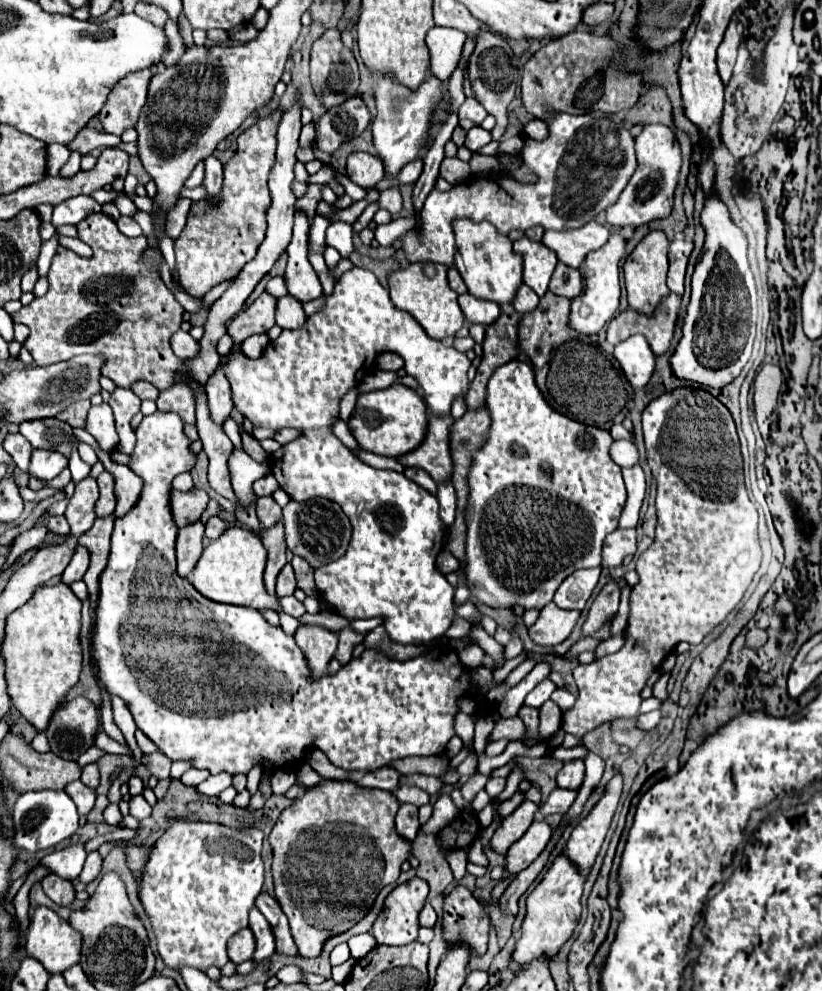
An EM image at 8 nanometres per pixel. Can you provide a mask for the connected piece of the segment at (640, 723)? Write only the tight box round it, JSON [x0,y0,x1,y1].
[636,710,660,732]

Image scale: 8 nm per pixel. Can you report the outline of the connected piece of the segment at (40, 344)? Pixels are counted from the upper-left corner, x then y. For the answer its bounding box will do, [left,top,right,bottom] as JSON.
[12,212,234,502]

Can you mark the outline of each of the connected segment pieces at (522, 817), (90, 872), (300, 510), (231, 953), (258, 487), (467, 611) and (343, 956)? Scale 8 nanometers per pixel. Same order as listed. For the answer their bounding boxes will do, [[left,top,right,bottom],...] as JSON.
[[490,800,538,854],[80,852,102,884],[284,500,352,570],[228,928,254,964],[254,478,278,496],[456,602,482,622],[330,944,350,966]]

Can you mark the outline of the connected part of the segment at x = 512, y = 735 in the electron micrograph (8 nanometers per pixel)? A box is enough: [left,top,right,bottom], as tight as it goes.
[488,718,526,742]

